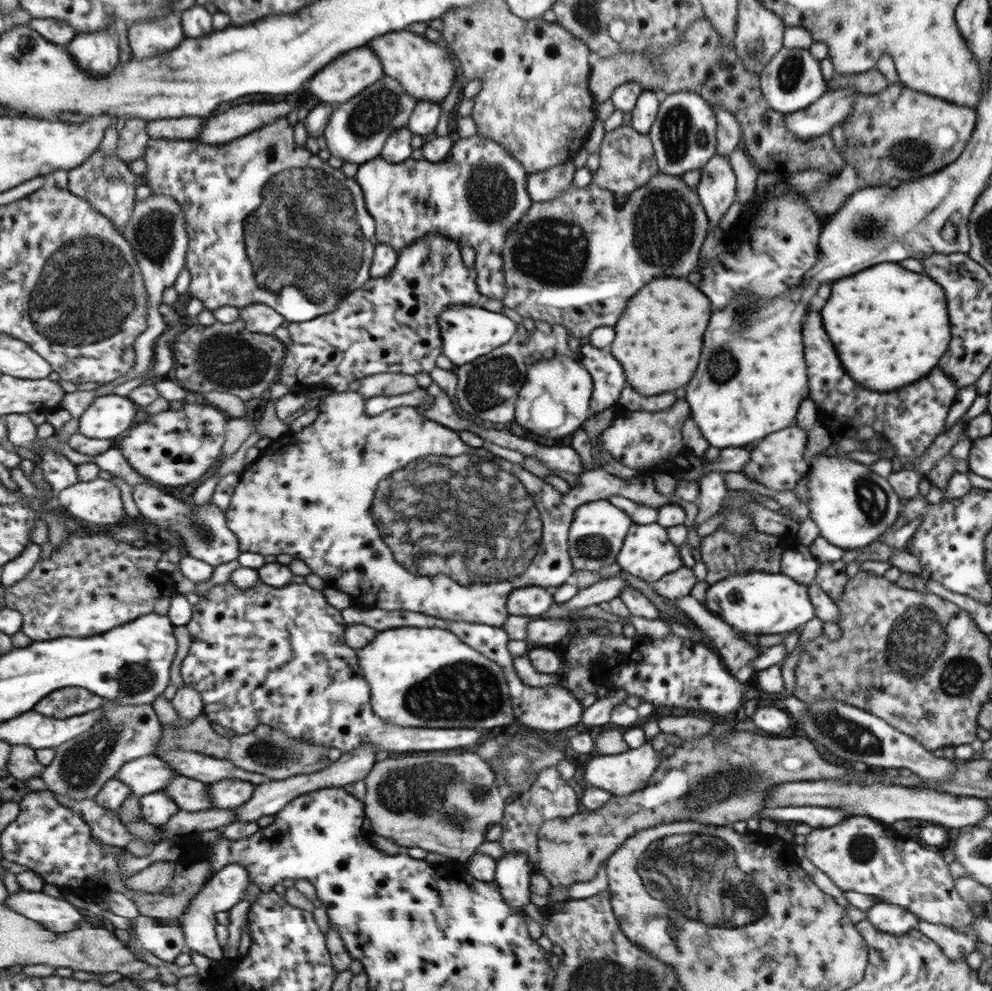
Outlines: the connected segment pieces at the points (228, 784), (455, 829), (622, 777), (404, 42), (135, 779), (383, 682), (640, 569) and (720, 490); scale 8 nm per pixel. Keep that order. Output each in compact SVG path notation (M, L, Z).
M229 778L228 780L209 783L211 786L212 802L214 809L240 809L240 807L251 802L256 792L257 785L253 782L240 778Z
M464 750L464 752L458 752L458 754L412 754L412 756L390 754L386 759L376 761L374 768L363 781L367 786L366 798L364 798L363 802L364 810L366 811L366 817L371 822L372 833L384 836L384 838L390 838L402 849L422 848L422 850L426 850L427 852L438 852L438 854L443 854L458 865L466 863L475 854L475 850L484 842L484 836L486 836L488 828L492 828L494 824L502 822L502 816L506 816L504 810L506 802L500 796L500 790L498 790L498 786L494 782L494 772L490 770L488 760L485 760L481 755L476 754L476 752L470 752L470 750Z
M642 741L631 745L628 752L620 754L598 755L588 759L584 764L584 778L587 785L596 787L618 796L634 794L637 790L642 790L647 782L651 780L654 771L659 768L661 754L656 752L650 742Z
M412 28L383 34L368 44L368 48L379 56L383 64L383 71L391 78L400 80L408 94L420 101L432 100L440 103L448 94L454 84L456 66L450 58L450 52L446 48L440 48L438 44L426 40L425 35L412 32Z
M154 753L125 764L115 777L127 782L136 795L144 797L163 790L178 775L180 774L167 760Z
M392 628L392 630L384 630L378 632L378 636L370 642L370 646L360 650L360 659L362 660L362 668L364 677L371 685L371 706L375 713L385 723L390 723L394 726L410 727L410 728L500 728L506 724L512 724L514 718L514 707L509 693L509 686L502 671L502 667L494 662L488 660L480 652L470 648L465 642L462 642L455 634L449 630L442 630L442 628Z
M636 524L632 530L632 538L628 538L628 546L624 546L624 554L620 554L621 571L642 578L648 584L654 584L667 574L683 568L684 564L678 547L671 542L667 528L654 524Z
M707 472L699 480L700 496L694 500L699 511L693 527L698 528L699 524L712 518L718 513L726 496L728 489L724 483L724 472Z

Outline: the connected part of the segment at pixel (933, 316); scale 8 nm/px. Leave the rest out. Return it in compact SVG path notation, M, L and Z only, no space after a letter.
M880 263L868 268L868 270L862 270L860 274L854 274L854 276L848 276L848 278L834 282L832 284L832 296L828 298L828 302L824 304L822 310L824 310L824 326L828 326L828 334L832 334L832 342L836 342L836 350L840 350L840 358L844 358L844 366L848 366L848 374L852 374L852 378L856 378L856 382L860 382L862 386L868 386L870 390L888 392L888 390L896 390L900 386L906 386L910 382L920 380L940 362L942 354L948 350L948 344L950 344L950 320L948 320L944 290L940 288L940 284L936 284L928 276L910 272L910 270L902 268L899 263Z

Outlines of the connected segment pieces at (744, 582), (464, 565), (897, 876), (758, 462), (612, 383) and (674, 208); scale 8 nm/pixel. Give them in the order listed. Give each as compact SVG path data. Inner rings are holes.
M750 571L731 574L710 586L704 606L745 634L786 634L806 625L816 614L808 585L795 582L782 572Z
M359 391L333 392L330 396L322 399L323 403L318 405L321 413L311 425L299 432L292 431L274 439L265 450L265 457L246 467L242 473L241 483L234 493L232 506L227 510L228 522L231 530L240 538L240 546L243 548L243 552L254 552L265 556L274 555L275 557L287 554L304 561L312 572L323 578L327 586L349 595L352 598L353 605L384 608L384 610L408 610L442 620L504 626L510 616L507 610L507 602L515 590L536 586L552 591L556 587L563 586L564 582L570 576L573 576L574 570L572 570L570 556L570 528L579 506L596 500L608 500L608 497L612 494L624 496L624 498L633 502L642 502L642 504L655 509L671 503L670 498L656 491L651 476L638 475L632 477L630 481L623 480L608 473L608 470L601 465L598 469L584 471L579 475L579 482L565 494L556 492L550 484L544 484L540 477L530 473L520 464L512 463L501 457L498 458L498 455L488 451L485 446L475 451L472 446L468 446L468 443L465 443L459 437L457 431L420 414L416 407L400 406L381 412L376 416L369 416L364 411L365 398ZM384 478L386 478L384 486L378 488L378 482L384 480Z
M851 816L834 826L826 828L812 829L806 835L806 842L803 844L805 857L825 872L836 886L844 892L860 892L868 896L876 896L878 902L886 902L904 907L918 916L923 924L945 924L955 928L956 932L967 932L976 935L973 927L975 920L974 913L970 906L963 901L962 895L956 889L954 880L948 869L948 864L937 852L932 851L932 846L926 845L924 841L916 842L909 834L904 834L903 830L898 830L893 824L877 821L875 818L864 816Z
M800 427L778 430L776 434L772 434L772 438L764 438L764 442L756 443L749 452L748 462L744 463L741 473L774 492L794 491L798 481L809 472L809 464L803 455L807 447L808 434Z
M590 343L580 348L584 364L594 380L590 408L595 414L615 405L622 388L626 386L622 364L610 354L610 348L594 348Z
M660 173L655 175L646 186L641 186L632 194L622 197L616 196L611 190L596 186L594 183L588 184L586 188L577 188L574 182L570 182L568 189L558 198L549 200L548 202L534 201L522 220L517 222L515 228L507 234L507 244L502 252L503 270L506 272L507 296L501 301L524 318L531 318L534 322L546 322L551 326L558 324L567 328L568 332L576 338L581 339L587 337L594 328L598 328L599 326L614 326L614 324L617 323L616 320L622 316L622 310L626 308L626 302L628 302L642 286L646 286L646 284L652 282L654 278L666 278L666 276L680 278L680 276L688 276L690 272L696 271L696 268L699 266L698 258L700 251L709 227L709 220L705 213L702 200L699 198L698 191L686 185L681 176L671 176ZM552 308L562 308L562 310L554 310L554 312L560 312L560 314L568 314L568 312L570 312L570 316L590 316L590 318L548 318L548 320L546 320L546 314L552 316Z

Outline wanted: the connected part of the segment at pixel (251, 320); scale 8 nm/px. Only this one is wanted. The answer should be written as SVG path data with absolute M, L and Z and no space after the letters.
M262 303L241 309L241 315L247 323L248 330L260 334L274 335L282 324L288 321L279 310Z

